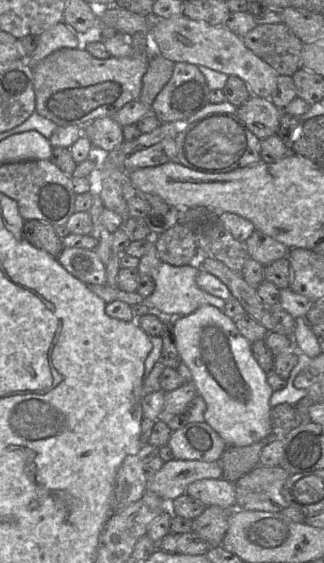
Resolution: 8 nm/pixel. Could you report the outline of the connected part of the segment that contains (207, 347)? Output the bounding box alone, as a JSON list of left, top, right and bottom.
[172,305,274,446]

